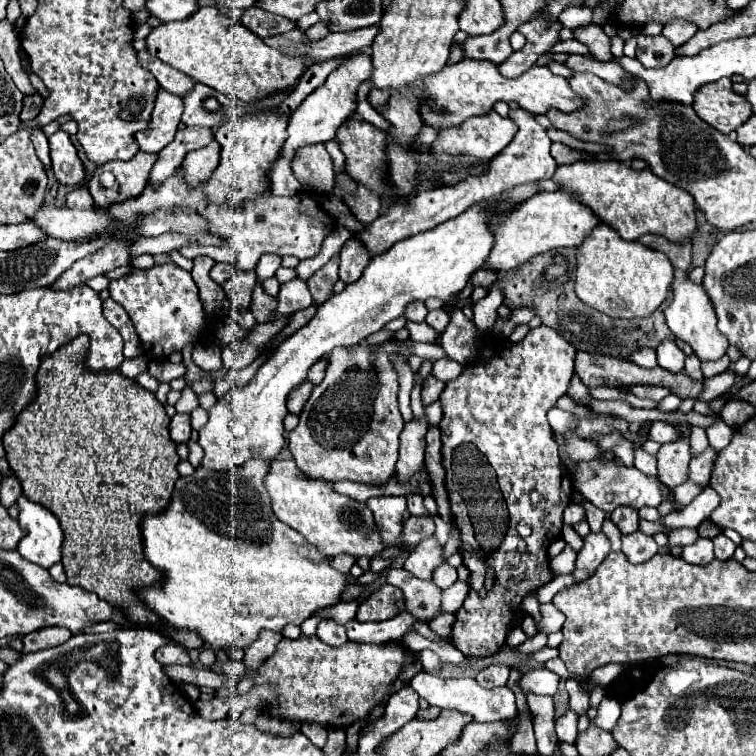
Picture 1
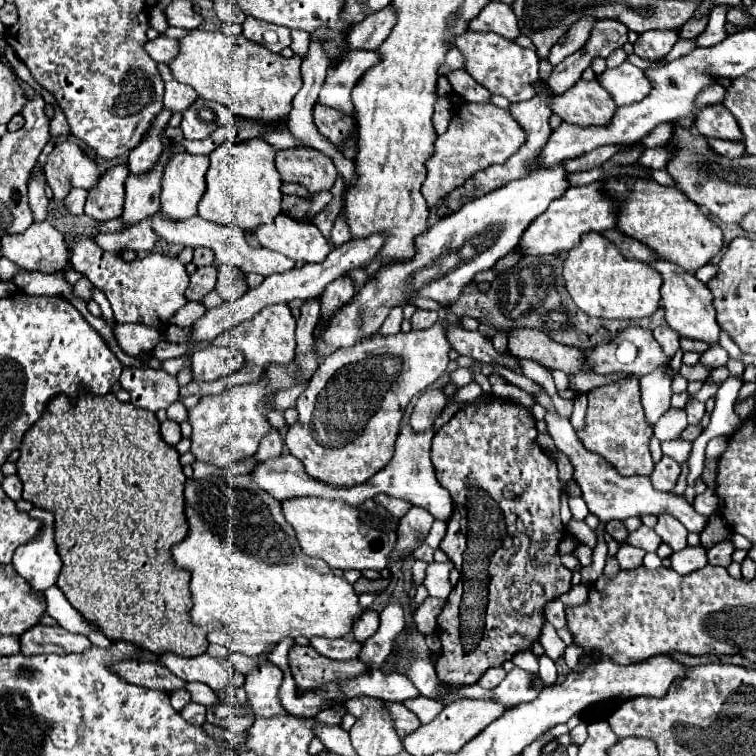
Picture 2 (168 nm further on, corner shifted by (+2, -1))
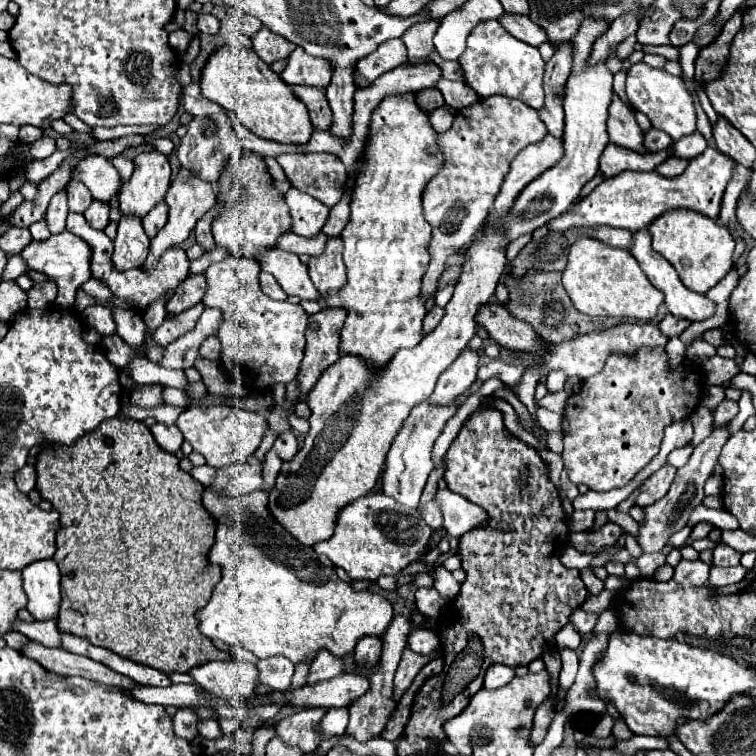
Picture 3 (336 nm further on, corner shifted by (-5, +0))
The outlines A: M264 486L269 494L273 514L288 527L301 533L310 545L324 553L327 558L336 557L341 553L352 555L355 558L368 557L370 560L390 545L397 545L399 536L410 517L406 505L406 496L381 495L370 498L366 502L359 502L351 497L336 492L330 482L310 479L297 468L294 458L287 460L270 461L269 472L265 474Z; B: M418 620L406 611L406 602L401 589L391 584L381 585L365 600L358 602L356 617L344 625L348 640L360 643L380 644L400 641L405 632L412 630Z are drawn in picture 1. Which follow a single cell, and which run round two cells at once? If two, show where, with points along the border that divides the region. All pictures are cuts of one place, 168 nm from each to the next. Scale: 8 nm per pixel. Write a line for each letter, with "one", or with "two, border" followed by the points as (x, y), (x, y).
A: two, border (366, 502), (366, 506), (372, 513), (375, 526), (379, 530), (379, 535), (386, 546)
B: two, border (405, 610), (383, 621), (362, 622), (356, 618), (354, 619)

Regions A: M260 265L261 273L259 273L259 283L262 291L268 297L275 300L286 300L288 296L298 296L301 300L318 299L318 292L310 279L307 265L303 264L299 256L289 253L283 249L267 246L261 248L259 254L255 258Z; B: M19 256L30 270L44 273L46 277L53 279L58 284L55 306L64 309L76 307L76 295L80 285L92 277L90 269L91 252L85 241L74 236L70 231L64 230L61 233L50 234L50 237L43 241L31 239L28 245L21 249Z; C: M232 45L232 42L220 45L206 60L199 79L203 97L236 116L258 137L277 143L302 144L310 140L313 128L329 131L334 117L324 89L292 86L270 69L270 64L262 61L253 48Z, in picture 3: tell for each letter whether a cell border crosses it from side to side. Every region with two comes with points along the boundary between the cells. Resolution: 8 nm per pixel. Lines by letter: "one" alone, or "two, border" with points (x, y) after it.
A: two, border (261, 271), (269, 272), (280, 287), (289, 295)
B: one
C: two, border (293, 86), (293, 93), (307, 108), (309, 121), (313, 127)

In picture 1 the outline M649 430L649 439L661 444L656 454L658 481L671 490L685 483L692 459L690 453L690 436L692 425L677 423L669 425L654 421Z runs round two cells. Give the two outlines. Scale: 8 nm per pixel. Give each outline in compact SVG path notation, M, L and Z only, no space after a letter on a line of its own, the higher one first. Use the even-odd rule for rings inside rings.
M654 421L651 430L649 430L649 439L659 444L668 443L677 439L678 434L675 426L661 421Z
M677 423L677 439L662 443L656 454L658 469L658 481L664 483L671 490L685 483L688 468L692 459L690 453L690 436L692 425L689 423Z

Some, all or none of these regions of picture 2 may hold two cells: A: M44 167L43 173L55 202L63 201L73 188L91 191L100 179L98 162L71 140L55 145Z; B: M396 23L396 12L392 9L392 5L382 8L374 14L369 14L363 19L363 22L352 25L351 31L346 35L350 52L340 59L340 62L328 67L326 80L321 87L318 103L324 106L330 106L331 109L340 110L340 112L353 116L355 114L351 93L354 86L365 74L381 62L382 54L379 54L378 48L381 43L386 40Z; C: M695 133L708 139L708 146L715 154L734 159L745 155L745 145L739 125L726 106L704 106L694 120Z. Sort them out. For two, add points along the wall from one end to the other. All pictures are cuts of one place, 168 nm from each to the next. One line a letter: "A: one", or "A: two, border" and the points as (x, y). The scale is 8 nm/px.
A: one
B: two, border (350, 50), (358, 48), (377, 50)
C: two, border (708, 139), (718, 138), (743, 142)

